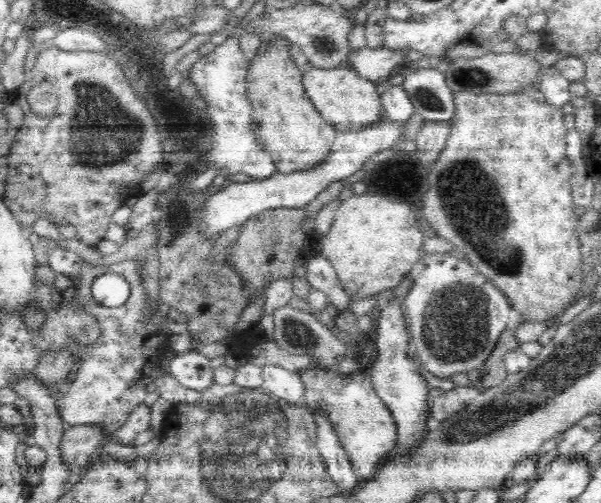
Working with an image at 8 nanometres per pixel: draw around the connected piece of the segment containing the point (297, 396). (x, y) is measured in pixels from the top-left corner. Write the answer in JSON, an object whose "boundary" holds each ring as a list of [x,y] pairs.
{"boundary":[[[266,364],[262,367],[264,382],[262,387],[267,392],[287,400],[289,404],[295,406],[307,405],[304,398],[304,385],[300,374],[288,371],[279,365]]]}

